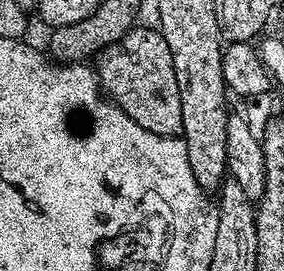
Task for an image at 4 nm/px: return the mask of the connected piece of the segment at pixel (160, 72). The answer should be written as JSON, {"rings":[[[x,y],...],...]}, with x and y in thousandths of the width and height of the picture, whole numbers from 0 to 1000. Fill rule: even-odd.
{"rings":[[[475,92],[430,148],[352,188],[342,203],[342,273],[363,347],[430,410],[454,417],[496,476],[525,476],[525,491],[556,498],[627,502],[644,465],[623,269],[609,269],[609,196],[595,196],[574,118],[532,100]]]}

